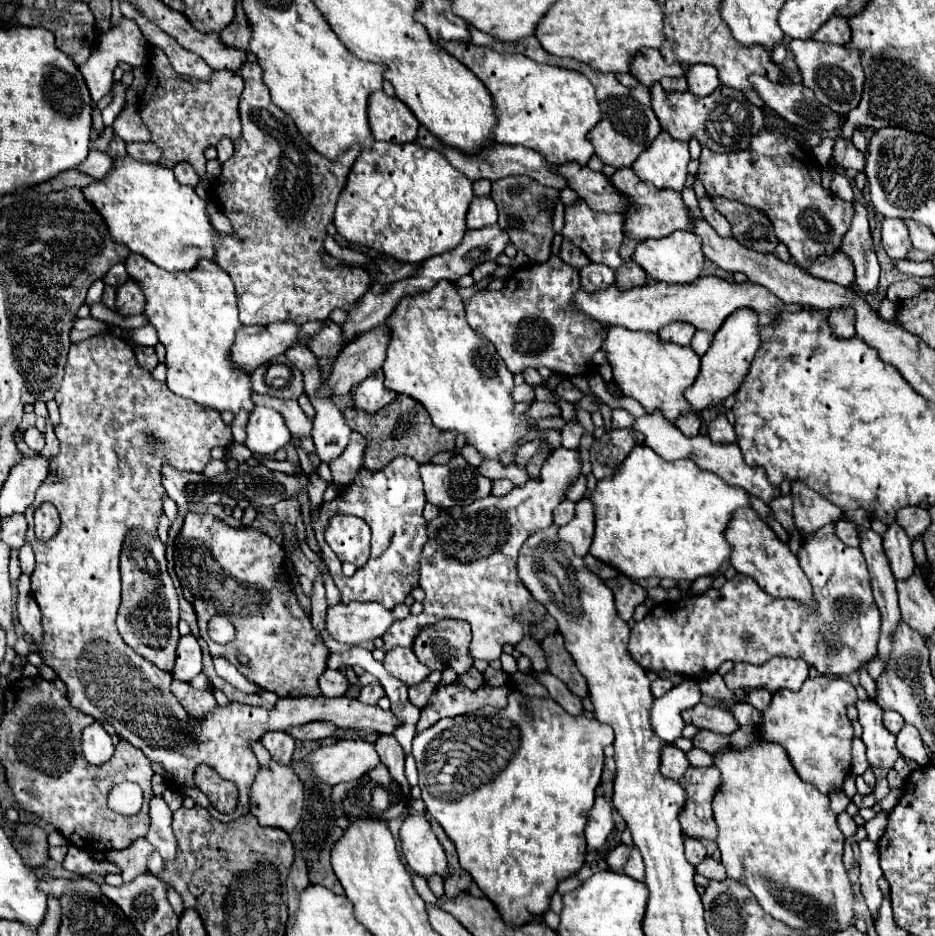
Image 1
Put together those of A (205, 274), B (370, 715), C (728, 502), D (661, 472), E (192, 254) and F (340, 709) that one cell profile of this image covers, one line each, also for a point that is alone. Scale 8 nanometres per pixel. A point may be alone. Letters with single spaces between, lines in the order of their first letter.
A
B F
C D
E

